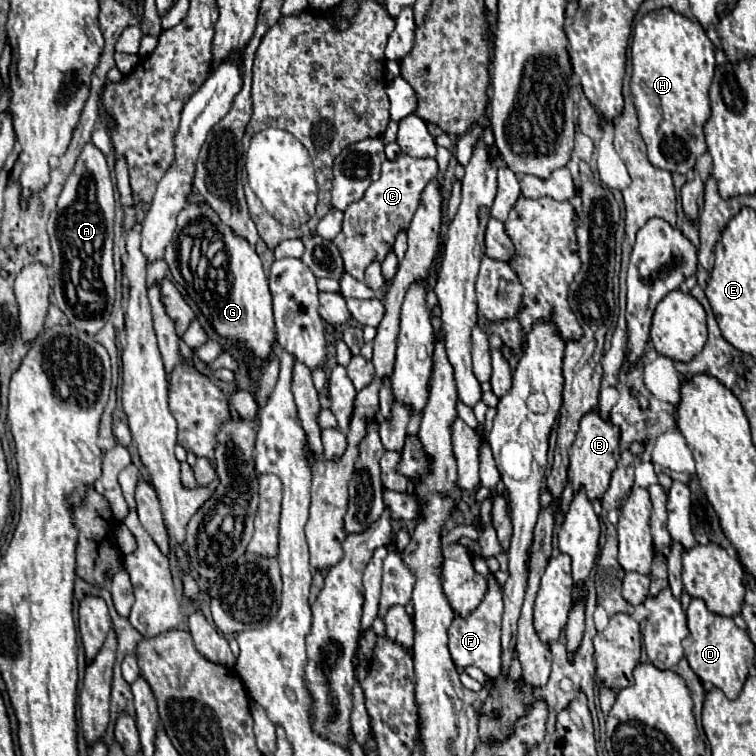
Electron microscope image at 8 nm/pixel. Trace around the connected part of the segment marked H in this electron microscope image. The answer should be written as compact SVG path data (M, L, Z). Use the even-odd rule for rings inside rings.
M660 9L636 23L630 89L638 111L640 133L648 147L648 159L654 167L688 173L706 151L704 125L710 119L708 89L714 67L714 45L700 23L672 9Z

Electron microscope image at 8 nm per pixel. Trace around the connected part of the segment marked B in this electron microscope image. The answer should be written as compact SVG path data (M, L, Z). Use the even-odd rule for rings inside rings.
M598 409L588 411L580 421L580 429L570 453L572 455L570 455L568 477L572 481L574 491L584 487L590 499L600 499L608 489L610 475L616 463L620 461L620 427L614 425L610 419L602 419Z

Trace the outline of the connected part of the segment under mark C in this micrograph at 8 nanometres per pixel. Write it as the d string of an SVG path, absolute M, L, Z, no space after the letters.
M400 153L398 159L386 159L382 163L380 179L368 187L360 201L348 205L348 209L344 211L342 231L332 239L344 259L346 273L362 281L364 269L370 263L380 263L388 253L392 253L398 231L408 231L408 223L412 221L416 207L420 205L420 195L424 187L434 179L438 179L438 163L430 157L416 159L406 153Z

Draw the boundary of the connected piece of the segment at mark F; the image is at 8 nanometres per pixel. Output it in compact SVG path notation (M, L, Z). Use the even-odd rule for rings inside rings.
M484 557L474 559L474 565L480 565L480 575L484 575L488 579L488 591L486 591L486 597L482 599L482 603L478 605L478 609L472 615L468 615L466 619L454 617L454 621L448 629L450 655L454 659L454 665L458 665L458 667L474 665L474 667L482 669L488 675L488 679L498 679L498 675L500 675L500 655L502 655L502 649L500 649L500 619L502 619L502 613L504 613L504 601L502 601L504 589L496 581L496 577L490 571L490 567L486 565Z

